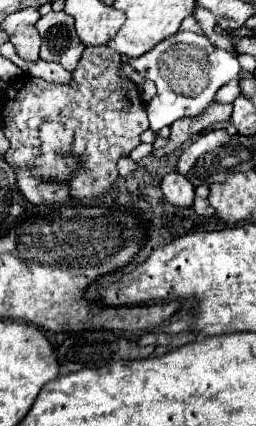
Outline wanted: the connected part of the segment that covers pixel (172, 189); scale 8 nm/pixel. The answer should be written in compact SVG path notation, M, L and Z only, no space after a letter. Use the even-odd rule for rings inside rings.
M168 173L164 179L162 179L162 185L160 185L162 193L164 193L164 199L174 205L174 207L190 207L192 201L194 201L194 187L188 179L184 179L184 175L180 173Z

